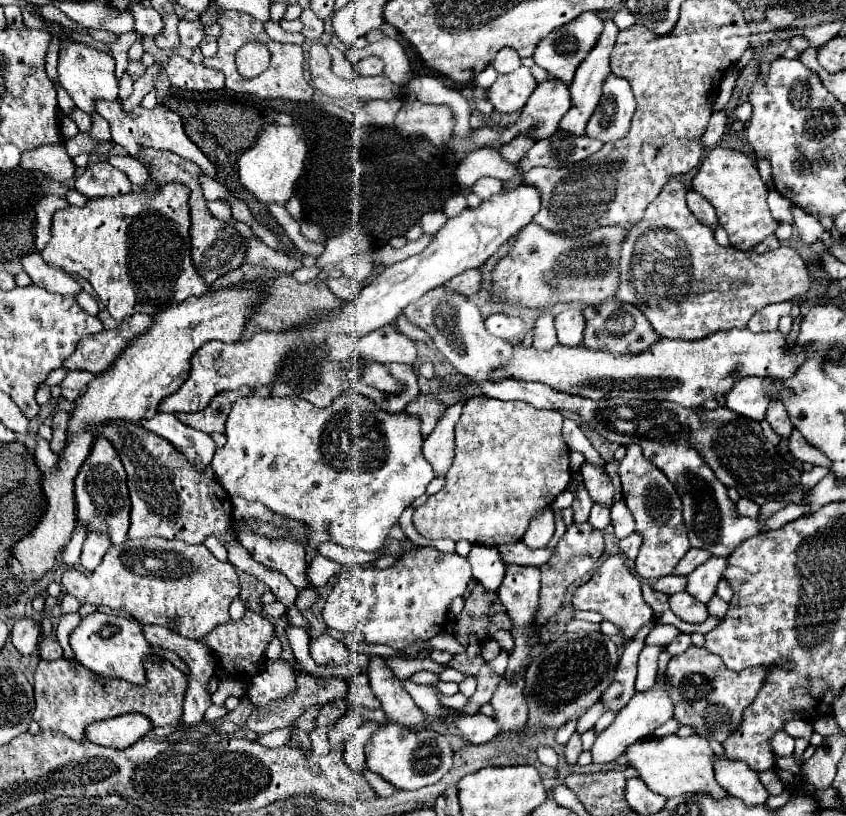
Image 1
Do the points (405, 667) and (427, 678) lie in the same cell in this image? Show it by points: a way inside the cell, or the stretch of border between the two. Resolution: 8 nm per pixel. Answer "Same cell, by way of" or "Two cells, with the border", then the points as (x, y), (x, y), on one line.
Two cells, with the border (410, 679), (410, 674), (418, 673), (419, 671), (424, 670), (429, 670), (433, 673), (438, 674)

